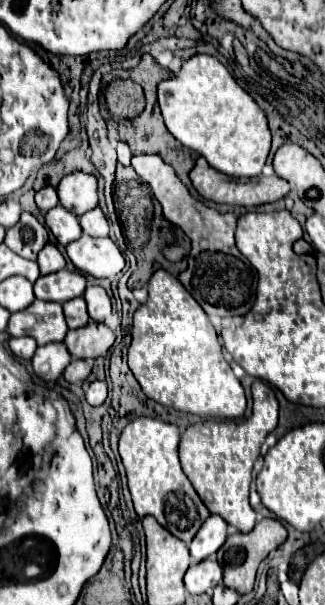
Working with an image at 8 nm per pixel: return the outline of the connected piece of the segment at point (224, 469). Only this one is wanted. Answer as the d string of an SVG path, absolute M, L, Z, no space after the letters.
M256 380L251 391L254 396L254 412L248 420L206 420L192 424L184 430L178 446L182 470L202 498L204 506L210 510L210 514L222 516L230 526L240 532L248 532L256 524L256 512L250 508L248 502L252 466L260 456L260 446L264 444L264 438L278 424L278 400L270 386L262 380Z

